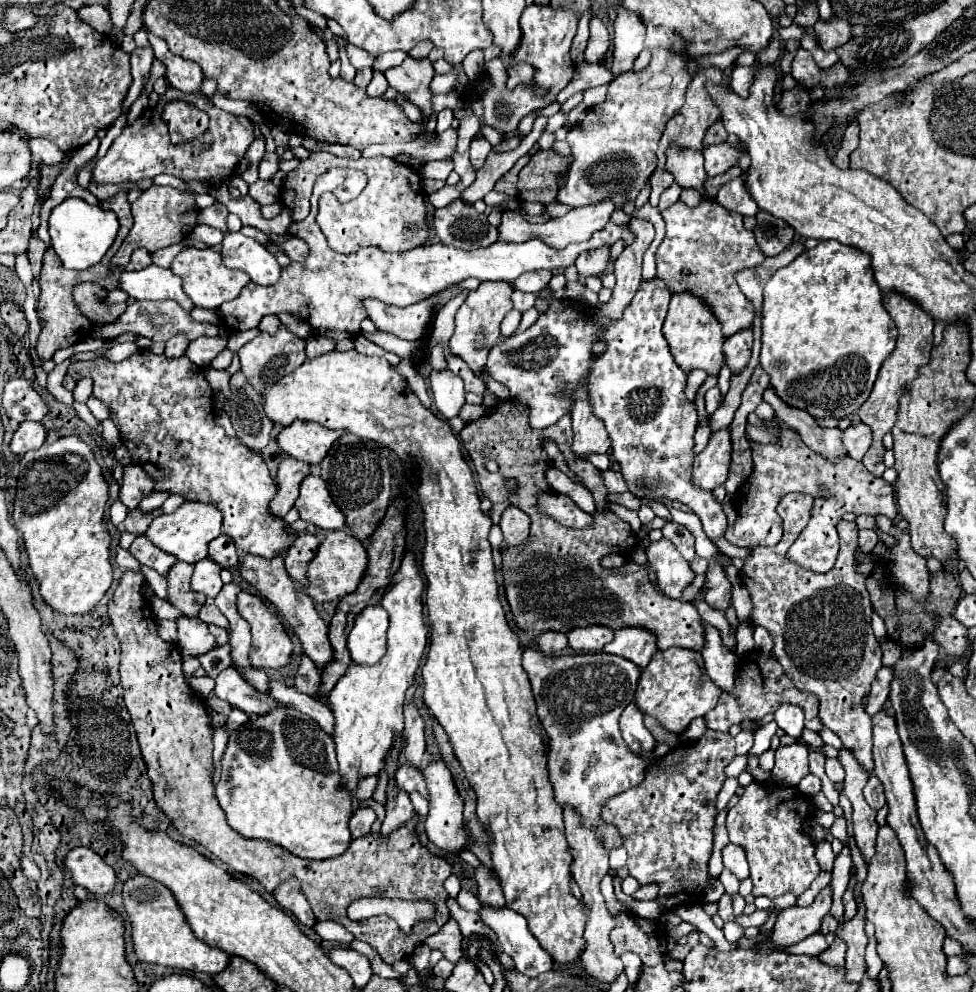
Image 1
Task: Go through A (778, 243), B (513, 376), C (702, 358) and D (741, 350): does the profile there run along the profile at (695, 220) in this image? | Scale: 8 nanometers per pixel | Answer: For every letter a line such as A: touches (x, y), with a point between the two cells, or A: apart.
A: touches (757, 243)
B: touches (665, 284)
C: touches (707, 306)
D: touches (739, 331)

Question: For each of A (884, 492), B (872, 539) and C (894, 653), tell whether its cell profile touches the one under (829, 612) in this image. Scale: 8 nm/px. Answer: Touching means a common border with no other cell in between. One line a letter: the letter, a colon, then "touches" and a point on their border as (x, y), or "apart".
A: touches (801, 531)
B: touches (857, 539)
C: touches (881, 653)

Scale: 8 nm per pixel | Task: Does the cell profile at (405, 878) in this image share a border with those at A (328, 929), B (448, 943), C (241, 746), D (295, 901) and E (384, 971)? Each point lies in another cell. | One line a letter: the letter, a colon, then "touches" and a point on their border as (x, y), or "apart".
A: touches (339, 924)
B: touches (436, 932)
C: touches (270, 841)
D: touches (302, 891)
E: touches (373, 950)

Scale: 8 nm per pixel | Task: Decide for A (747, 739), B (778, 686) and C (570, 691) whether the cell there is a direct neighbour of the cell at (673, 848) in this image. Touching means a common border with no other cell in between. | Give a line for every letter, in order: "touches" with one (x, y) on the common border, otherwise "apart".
A: touches (734, 749)
B: touches (717, 730)
C: touches (613, 797)

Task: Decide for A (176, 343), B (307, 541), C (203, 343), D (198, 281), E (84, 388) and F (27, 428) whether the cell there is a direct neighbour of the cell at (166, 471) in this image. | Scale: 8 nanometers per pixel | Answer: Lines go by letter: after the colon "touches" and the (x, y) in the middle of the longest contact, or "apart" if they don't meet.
A: touches (173, 357)
B: touches (290, 544)
C: touches (193, 363)
D: apart
E: touches (92, 381)
F: apart

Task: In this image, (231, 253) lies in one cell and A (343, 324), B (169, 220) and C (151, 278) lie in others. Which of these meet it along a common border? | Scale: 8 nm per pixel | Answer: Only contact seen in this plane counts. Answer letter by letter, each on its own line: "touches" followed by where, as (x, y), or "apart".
A: touches (268, 285)
B: apart
C: apart

